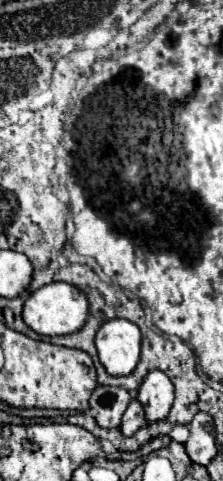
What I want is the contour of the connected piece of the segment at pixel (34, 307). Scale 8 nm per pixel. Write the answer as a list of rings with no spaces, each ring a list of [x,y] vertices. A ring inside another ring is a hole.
[[[52,282],[36,292],[32,292],[22,308],[22,320],[42,336],[60,336],[60,334],[72,334],[82,328],[84,320],[88,316],[88,300],[86,296],[72,284],[66,282]]]

